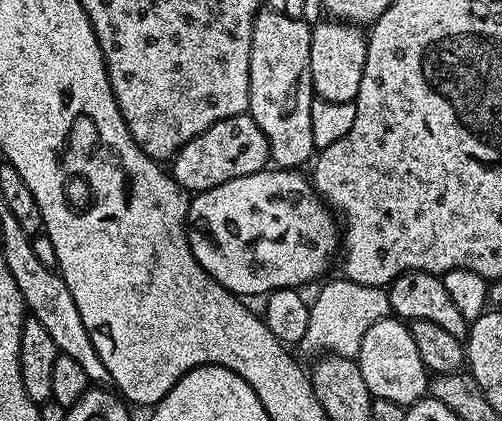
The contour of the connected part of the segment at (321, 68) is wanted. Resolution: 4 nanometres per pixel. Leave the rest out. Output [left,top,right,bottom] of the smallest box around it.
[310,18,367,102]

